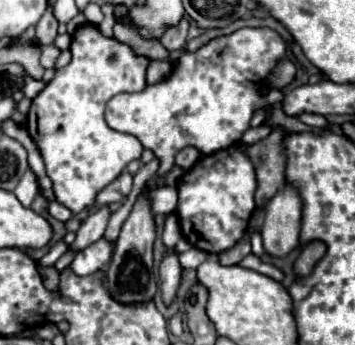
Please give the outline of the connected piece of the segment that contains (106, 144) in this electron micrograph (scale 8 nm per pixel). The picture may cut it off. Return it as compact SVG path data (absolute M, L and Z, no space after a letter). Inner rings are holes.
M84 25L76 29L76 33L72 35L70 51L72 61L66 67L58 69L54 79L32 99L26 129L42 153L56 201L66 209L70 209L72 215L78 215L82 209L92 207L96 203L98 191L102 191L108 183L112 183L130 161L140 159L144 151L142 143L134 135L124 135L108 127L108 123L104 121L104 107L112 95L124 91L142 91L146 87L148 59L134 55L134 51L124 43L104 37L94 25Z

